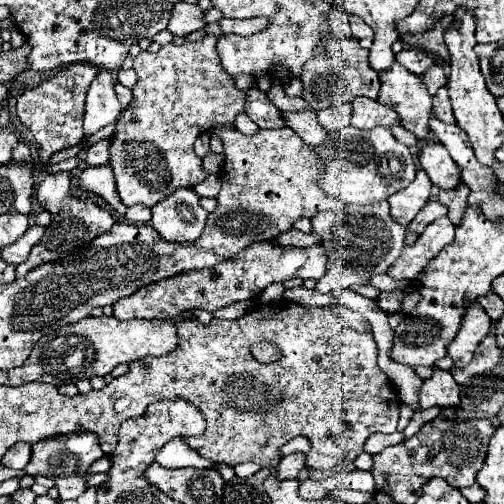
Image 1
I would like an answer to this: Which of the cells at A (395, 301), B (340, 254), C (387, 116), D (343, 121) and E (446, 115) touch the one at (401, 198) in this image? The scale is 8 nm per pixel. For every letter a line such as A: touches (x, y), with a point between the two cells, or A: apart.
A: apart
B: touches (392, 218)
C: apart
D: apart
E: apart

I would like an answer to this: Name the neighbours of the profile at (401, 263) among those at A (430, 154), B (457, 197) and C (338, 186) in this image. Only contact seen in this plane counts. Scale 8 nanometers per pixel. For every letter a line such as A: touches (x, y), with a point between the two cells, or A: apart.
A: apart
B: touches (450, 219)
C: apart

